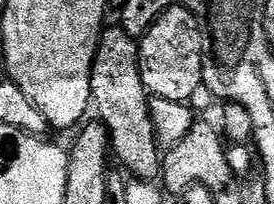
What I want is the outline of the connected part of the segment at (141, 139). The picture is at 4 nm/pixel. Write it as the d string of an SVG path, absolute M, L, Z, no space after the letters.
M119 26L105 27L96 43L96 57L92 63L91 107L97 112L99 123L106 126L112 143L111 155L129 168L137 180L155 181L160 174L162 150L156 145L154 122L150 122L148 101L150 93L142 82L140 46L137 37L126 34Z

